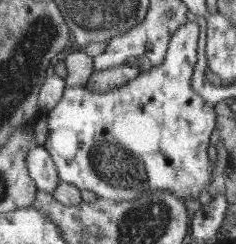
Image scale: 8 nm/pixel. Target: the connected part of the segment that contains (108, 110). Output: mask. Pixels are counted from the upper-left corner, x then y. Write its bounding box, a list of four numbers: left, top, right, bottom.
[45,23,217,203]

